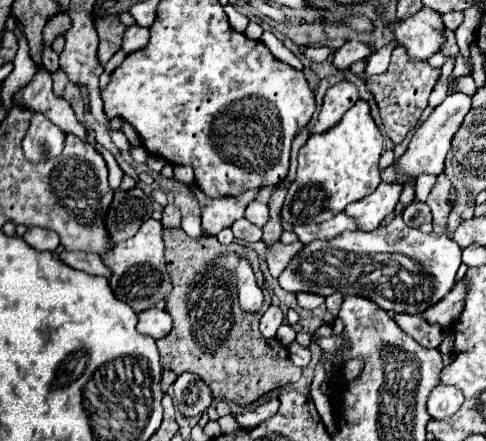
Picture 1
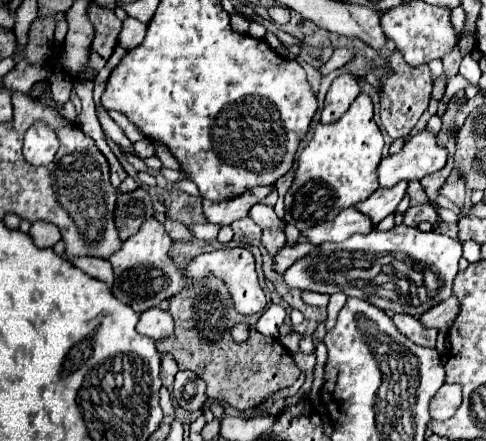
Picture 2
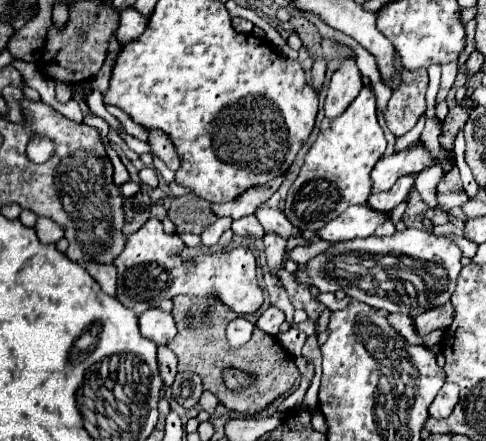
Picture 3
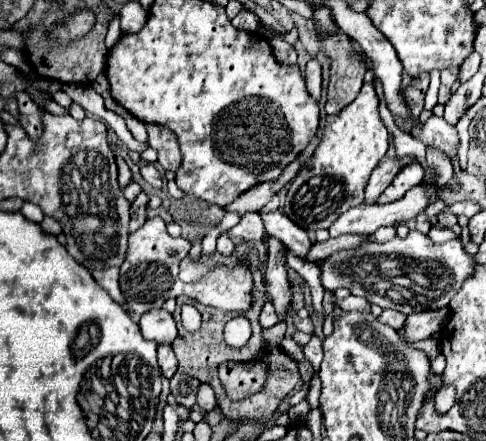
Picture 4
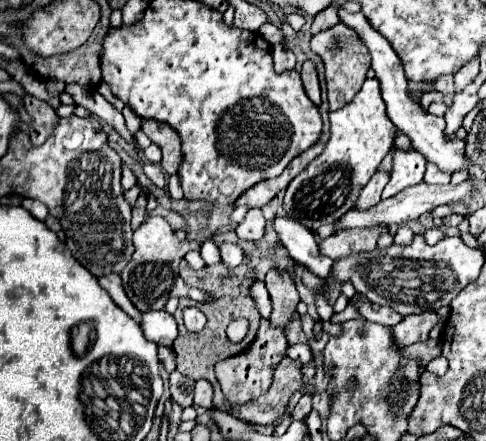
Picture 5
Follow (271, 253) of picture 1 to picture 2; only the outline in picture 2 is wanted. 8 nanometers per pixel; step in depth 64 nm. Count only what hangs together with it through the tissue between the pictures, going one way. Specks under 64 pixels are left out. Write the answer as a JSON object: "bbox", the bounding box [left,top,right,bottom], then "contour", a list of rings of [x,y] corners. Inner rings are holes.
{"bbox":[274,240,316,274],"contour":[[[298,240],[296,244],[286,244],[284,248],[280,248],[276,254],[274,254],[274,272],[278,272],[278,274],[282,274],[282,272],[286,272],[286,268],[290,266],[290,264],[294,264],[296,260],[300,260],[300,256],[306,256],[308,252],[312,252],[312,248],[316,248],[316,246],[312,246],[312,244],[308,244],[306,240]]]}

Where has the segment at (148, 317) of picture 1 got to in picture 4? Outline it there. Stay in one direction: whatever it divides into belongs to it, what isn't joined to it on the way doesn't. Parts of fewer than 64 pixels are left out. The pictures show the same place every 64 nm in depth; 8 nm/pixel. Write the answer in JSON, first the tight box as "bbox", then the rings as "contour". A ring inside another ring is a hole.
{"bbox":[140,310,176,344],"contour":[[[150,310],[150,312],[144,312],[140,316],[140,330],[142,330],[142,336],[146,340],[154,340],[156,344],[172,344],[172,340],[176,338],[176,322],[174,322],[172,314],[166,312],[166,310]]]}

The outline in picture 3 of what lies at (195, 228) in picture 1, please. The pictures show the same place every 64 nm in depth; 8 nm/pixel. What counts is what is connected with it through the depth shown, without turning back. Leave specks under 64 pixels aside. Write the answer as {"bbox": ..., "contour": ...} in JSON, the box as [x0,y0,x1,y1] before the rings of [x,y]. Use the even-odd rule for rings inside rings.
{"bbox":[200,220,230,246],"contour":[[[216,220],[214,224],[210,224],[210,226],[206,226],[202,232],[200,232],[200,238],[202,238],[202,244],[204,246],[214,246],[216,242],[218,242],[218,238],[220,238],[220,234],[224,232],[224,230],[228,230],[230,228],[230,220]]]}

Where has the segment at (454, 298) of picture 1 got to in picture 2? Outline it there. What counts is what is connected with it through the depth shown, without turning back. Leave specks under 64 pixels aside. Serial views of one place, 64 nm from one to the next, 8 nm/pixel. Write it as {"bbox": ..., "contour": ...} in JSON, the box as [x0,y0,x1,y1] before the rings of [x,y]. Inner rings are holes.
{"bbox":[420,294,460,332],"contour":[[[452,294],[448,300],[436,304],[436,306],[430,308],[428,312],[424,312],[424,314],[420,316],[420,322],[422,322],[426,328],[438,328],[438,330],[446,332],[446,330],[452,326],[452,322],[456,320],[458,312],[460,312],[460,304],[458,304],[458,298]]]}

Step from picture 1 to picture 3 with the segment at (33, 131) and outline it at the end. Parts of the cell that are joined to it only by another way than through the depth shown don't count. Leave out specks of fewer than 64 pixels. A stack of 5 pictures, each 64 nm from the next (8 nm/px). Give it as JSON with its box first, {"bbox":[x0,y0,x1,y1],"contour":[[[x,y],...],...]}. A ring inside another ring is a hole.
{"bbox":[26,134,54,164],"contour":[[[32,134],[28,146],[26,146],[26,156],[34,164],[44,164],[50,156],[54,154],[54,144],[48,140],[44,134]]]}

